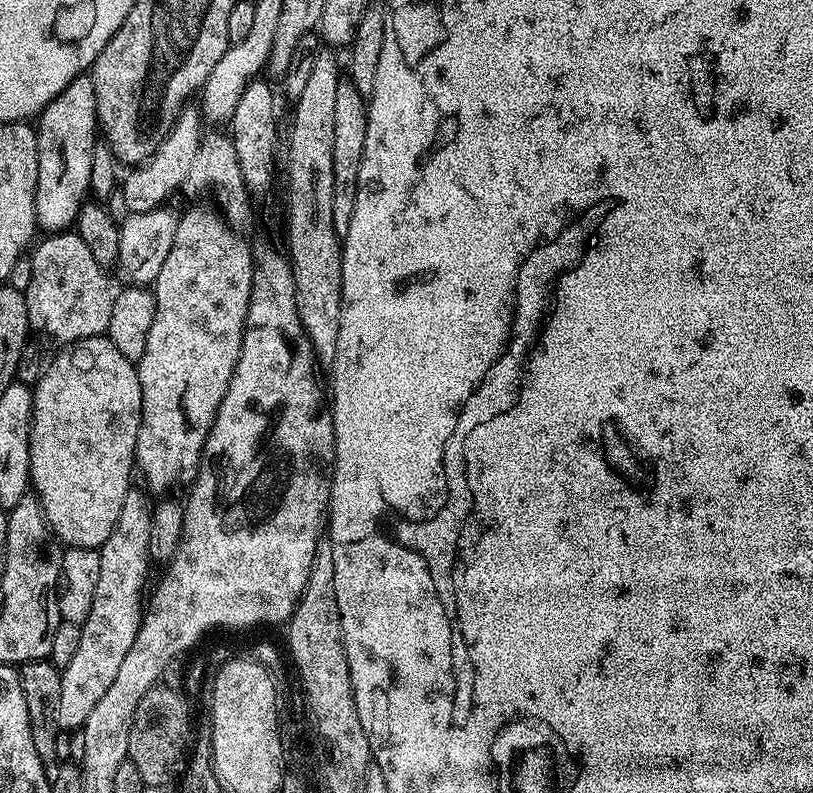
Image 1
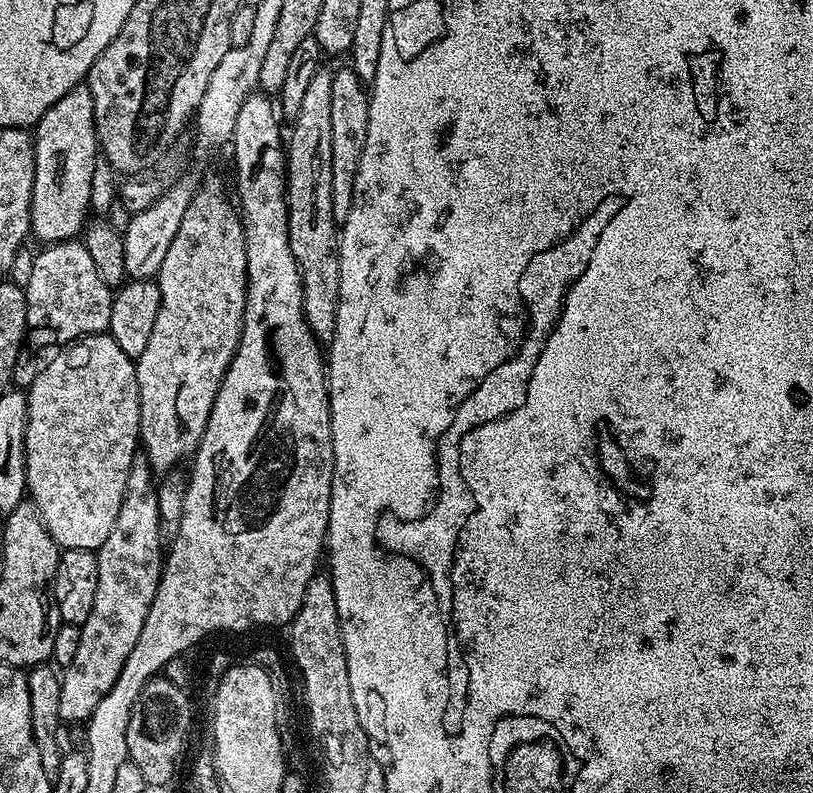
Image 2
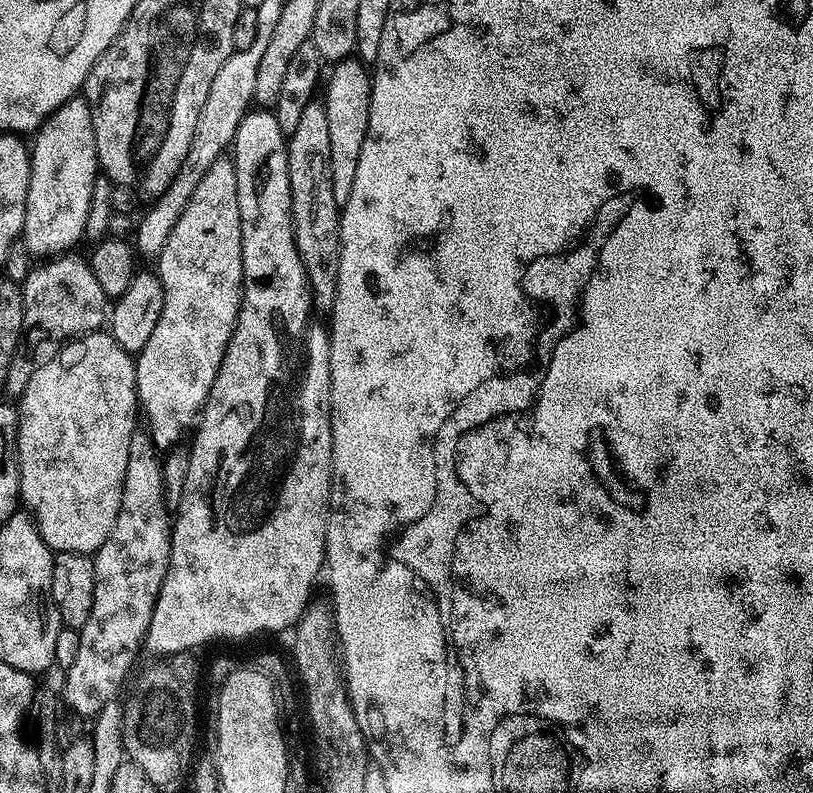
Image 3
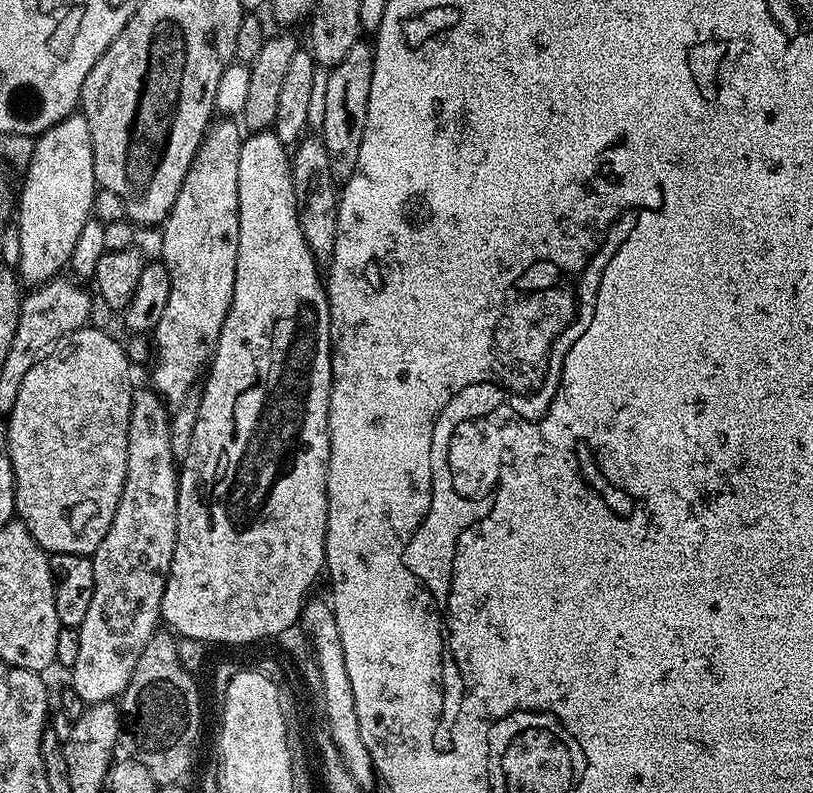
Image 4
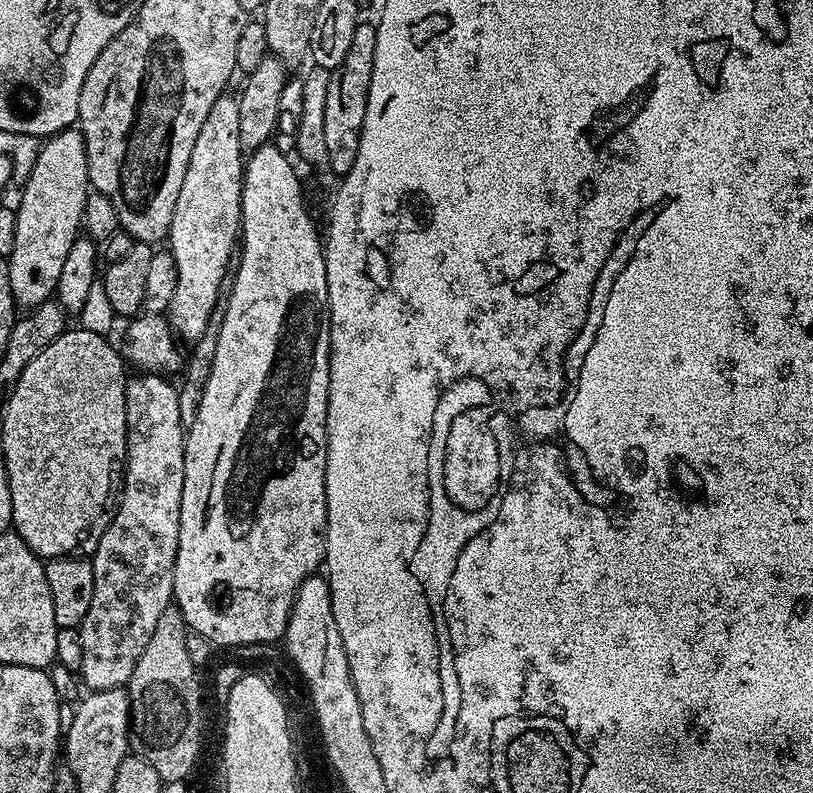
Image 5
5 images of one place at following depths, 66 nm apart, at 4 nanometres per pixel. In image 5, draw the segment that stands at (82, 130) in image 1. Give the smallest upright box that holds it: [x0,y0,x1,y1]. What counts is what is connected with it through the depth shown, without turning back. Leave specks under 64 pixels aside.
[7,127,90,310]

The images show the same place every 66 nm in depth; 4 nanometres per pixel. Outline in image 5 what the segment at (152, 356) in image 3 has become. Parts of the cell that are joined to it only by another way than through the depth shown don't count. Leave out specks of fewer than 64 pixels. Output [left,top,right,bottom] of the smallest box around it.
[166,94,246,342]

